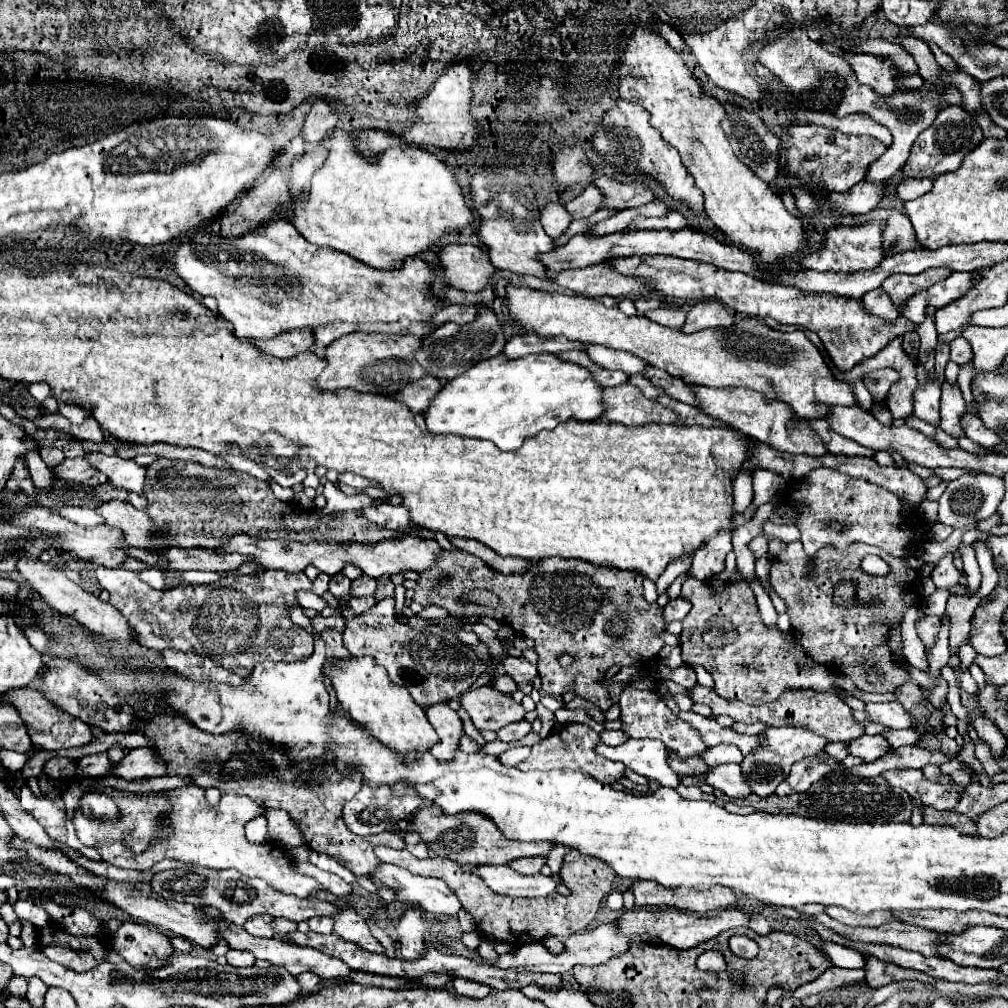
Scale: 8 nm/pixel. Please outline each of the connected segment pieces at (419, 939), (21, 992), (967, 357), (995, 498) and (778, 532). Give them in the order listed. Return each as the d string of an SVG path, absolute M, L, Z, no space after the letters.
M409 907L403 911L397 923L397 941L405 961L415 961L425 951L425 929L427 921L421 917L421 909Z
M15 975L11 979L7 989L9 989L11 997L25 997L25 993L27 993L27 979Z
M963 337L951 341L951 361L955 361L957 365L965 365L971 361L971 345Z
M965 473L959 479L947 483L945 493L939 499L939 513L937 521L943 525L949 525L953 529L961 531L971 531L981 519L991 517L997 511L999 501L1003 499L1003 479L993 477L993 475L973 475Z
M767 523L765 529L763 529L763 535L765 535L765 537L767 537L767 535L771 535L771 537L781 537L781 539L787 541L787 543L801 539L801 531L799 531L797 525L777 525L777 527L775 527L775 525Z

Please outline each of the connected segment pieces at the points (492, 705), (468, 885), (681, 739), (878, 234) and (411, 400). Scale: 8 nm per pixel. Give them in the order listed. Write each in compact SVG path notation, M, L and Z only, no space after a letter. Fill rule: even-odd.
M487 685L461 693L459 703L469 713L477 729L499 731L509 723L521 721L527 713L525 707L515 703L511 695L505 695Z
M375 847L375 855L385 861L399 867L409 869L415 875L423 877L439 877L447 881L449 889L455 891L457 899L461 901L463 909L471 913L475 919L475 929L481 937L487 939L501 939L507 943L531 943L531 941L543 941L547 937L559 937L565 939L573 933L579 933L587 929L587 925L595 919L601 899L609 895L615 873L601 861L583 857L581 853L569 851L561 865L561 877L565 887L571 891L569 895L547 895L543 899L527 899L527 897L511 897L491 891L483 879L479 879L475 873L463 871L463 867L457 861L451 859L415 859L409 851L395 851L391 847Z
M623 689L621 699L619 699L619 707L621 707L621 723L623 723L621 729L629 739L661 739L665 743L665 747L677 751L679 757L699 755L701 751L707 749L701 741L701 735L695 729L691 729L685 721L681 721L665 705L665 701L661 697L657 697L657 693L653 693L653 691Z
M869 221L863 225L833 225L827 229L827 241L821 251L807 253L801 257L801 263L807 269L815 271L861 271L861 269L873 269L883 261L883 223L881 221Z
M421 377L419 381L407 385L403 391L395 395L397 401L403 401L413 413L423 413L429 407L429 401L443 387L443 383L435 377Z

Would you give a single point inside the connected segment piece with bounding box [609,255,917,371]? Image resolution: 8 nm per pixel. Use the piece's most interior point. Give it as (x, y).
(850, 333)

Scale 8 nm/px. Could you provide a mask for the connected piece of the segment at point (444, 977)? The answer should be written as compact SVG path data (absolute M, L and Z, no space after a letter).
M433 973L433 975L425 975L421 979L423 985L429 985L429 987L443 987L451 981L453 977L449 977L449 973Z

